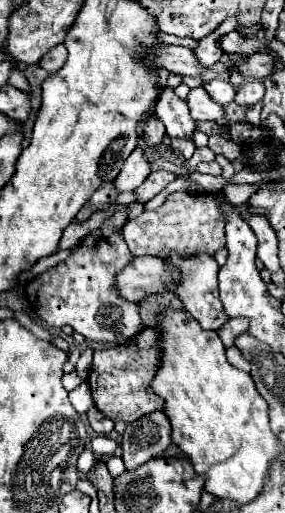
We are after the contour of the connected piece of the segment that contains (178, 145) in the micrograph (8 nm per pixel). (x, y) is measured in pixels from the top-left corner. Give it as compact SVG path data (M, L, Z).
M193 138L191 139L172 139L172 147L179 151L185 161L189 160L195 152L195 145Z

